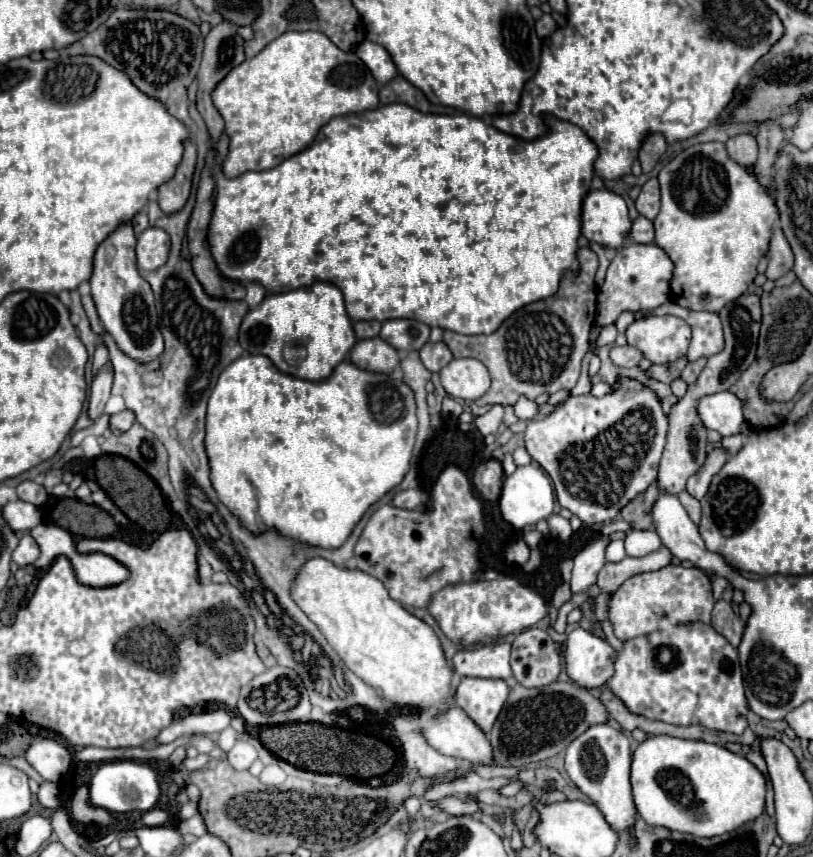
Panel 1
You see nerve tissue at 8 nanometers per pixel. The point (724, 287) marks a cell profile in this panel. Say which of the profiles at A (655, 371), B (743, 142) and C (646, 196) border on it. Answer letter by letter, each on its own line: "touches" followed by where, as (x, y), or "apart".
A: apart
B: touches (735, 161)
C: touches (660, 197)

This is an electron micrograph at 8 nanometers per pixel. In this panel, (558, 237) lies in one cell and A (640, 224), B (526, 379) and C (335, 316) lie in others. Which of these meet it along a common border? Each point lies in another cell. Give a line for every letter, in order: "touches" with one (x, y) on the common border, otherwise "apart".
A: apart
B: touches (503, 321)
C: touches (312, 285)

